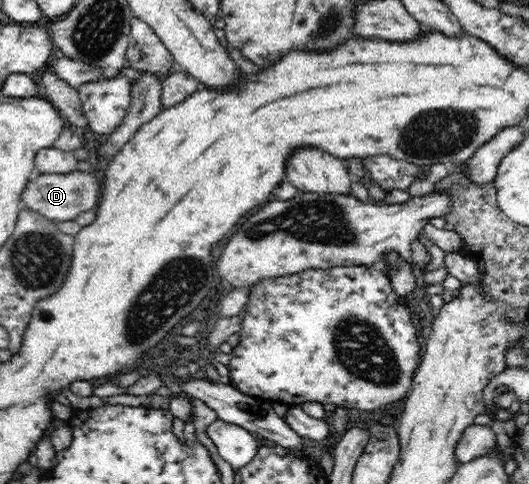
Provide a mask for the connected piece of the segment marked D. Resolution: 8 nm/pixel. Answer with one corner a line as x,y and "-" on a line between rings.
75,170
66,174
41,174
36,180
26,184
22,197
27,208
44,215
53,222
76,220
80,213
96,210
100,202
101,183
95,171

